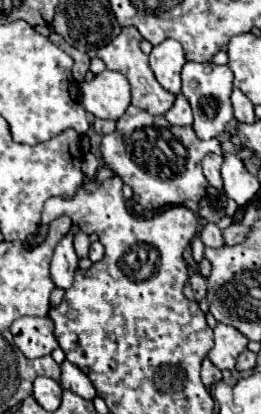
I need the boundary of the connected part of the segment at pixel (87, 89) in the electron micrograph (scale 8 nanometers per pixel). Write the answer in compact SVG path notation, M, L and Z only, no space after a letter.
M104 71L100 75L96 75L92 81L82 81L80 83L80 101L84 105L84 109L88 113L92 113L98 119L120 119L124 115L124 111L130 105L130 87L128 81L124 79L124 75L120 75L118 71Z

